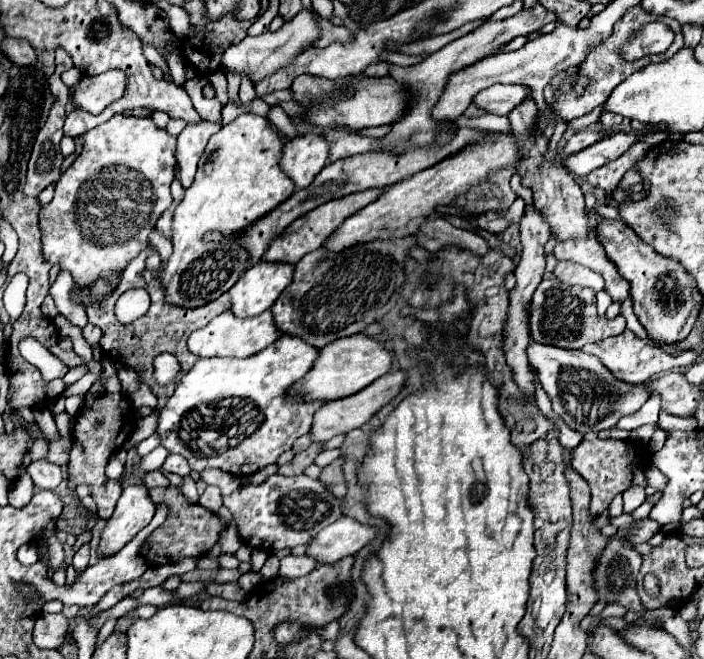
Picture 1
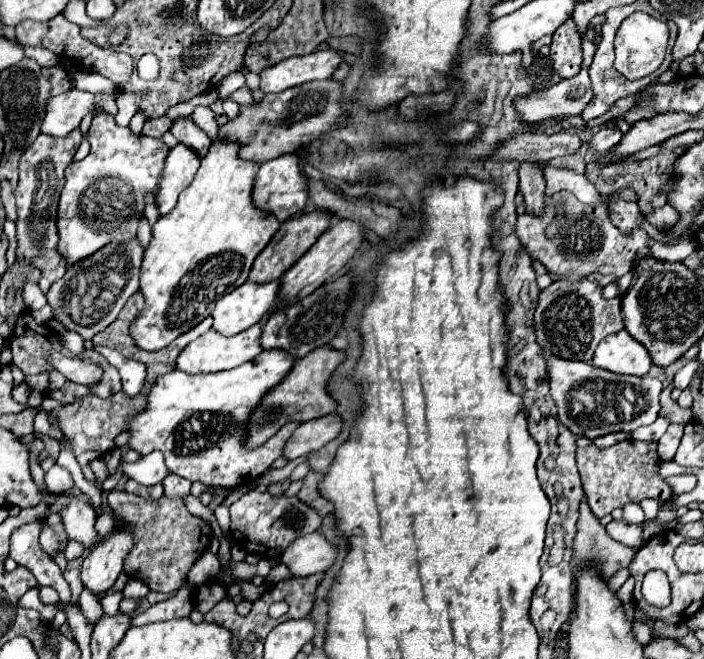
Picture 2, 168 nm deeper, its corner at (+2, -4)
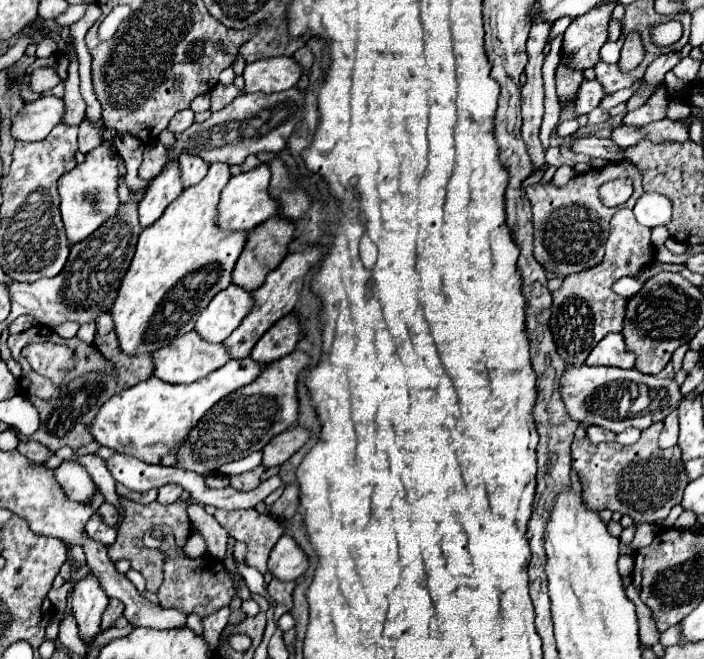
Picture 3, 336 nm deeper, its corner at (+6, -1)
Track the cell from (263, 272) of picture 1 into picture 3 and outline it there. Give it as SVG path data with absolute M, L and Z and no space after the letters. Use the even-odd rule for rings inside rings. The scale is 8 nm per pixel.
M230 284L202 310L194 330L208 342L224 342L248 316L248 308L252 308L252 294Z

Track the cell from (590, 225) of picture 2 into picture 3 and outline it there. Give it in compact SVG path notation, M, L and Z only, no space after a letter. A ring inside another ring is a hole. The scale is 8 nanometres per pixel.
M620 162L610 164L602 170L590 170L586 174L578 174L566 188L556 188L552 182L528 186L528 198L532 204L532 224L534 224L534 256L536 260L552 274L564 278L572 272L588 270L604 260L604 244L608 240L608 222L618 212L620 206L608 208L600 200L600 186L610 180L618 180L628 176L634 180L634 194L630 200L638 200L642 190L642 176L632 164Z

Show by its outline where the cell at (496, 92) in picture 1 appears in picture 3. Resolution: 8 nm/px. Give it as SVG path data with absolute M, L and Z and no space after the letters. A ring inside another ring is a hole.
M584 80L580 84L580 92L576 92L576 100L568 100L568 102L560 100L560 106L564 110L574 112L576 116L582 116L588 114L592 108L596 108L602 98L604 98L602 86L596 80Z

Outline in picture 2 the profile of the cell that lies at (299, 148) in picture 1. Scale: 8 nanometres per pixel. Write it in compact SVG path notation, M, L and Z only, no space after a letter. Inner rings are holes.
M296 153L280 155L260 165L260 171L256 173L254 187L252 187L252 203L256 209L274 215L280 221L286 221L298 215L306 207L308 201L306 185L308 185L308 177L298 167L298 155Z

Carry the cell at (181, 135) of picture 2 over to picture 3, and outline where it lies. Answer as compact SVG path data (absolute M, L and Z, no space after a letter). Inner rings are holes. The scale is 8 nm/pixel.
M184 152L184 156L180 156L178 162L180 162L180 170L182 170L184 188L200 182L208 172L208 164L204 164L204 160L200 160L198 156L188 156L188 152Z

